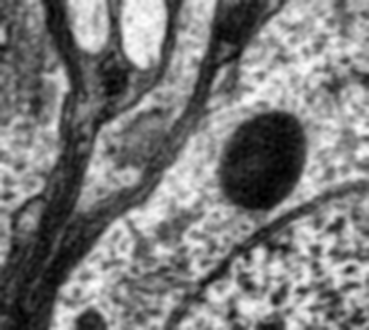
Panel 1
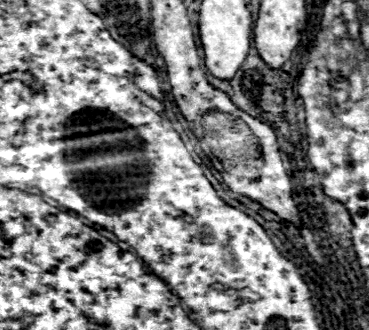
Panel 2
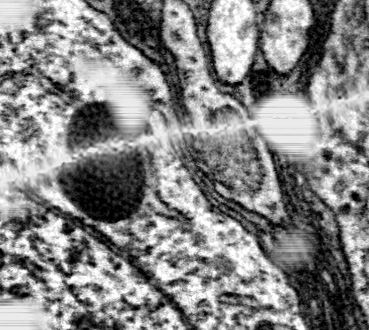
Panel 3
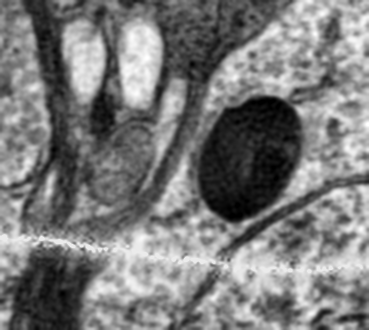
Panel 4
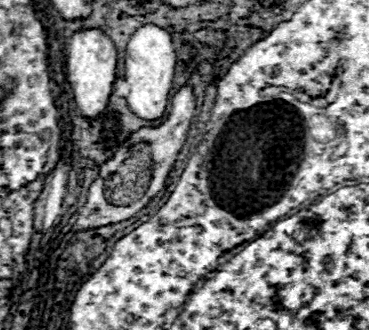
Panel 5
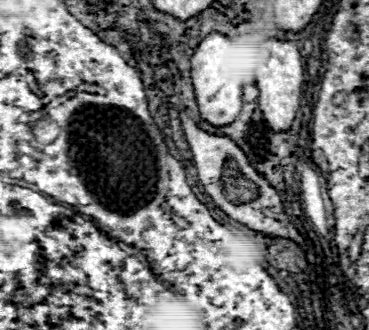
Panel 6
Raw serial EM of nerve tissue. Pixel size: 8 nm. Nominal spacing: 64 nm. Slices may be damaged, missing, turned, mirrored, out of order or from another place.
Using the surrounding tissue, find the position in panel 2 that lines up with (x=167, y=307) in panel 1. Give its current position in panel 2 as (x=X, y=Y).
(x=201, y=307)

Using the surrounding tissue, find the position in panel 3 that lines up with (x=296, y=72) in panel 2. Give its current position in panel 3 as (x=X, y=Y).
(x=305, y=70)

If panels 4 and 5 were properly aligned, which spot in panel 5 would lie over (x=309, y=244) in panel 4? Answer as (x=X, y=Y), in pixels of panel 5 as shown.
(x=317, y=244)

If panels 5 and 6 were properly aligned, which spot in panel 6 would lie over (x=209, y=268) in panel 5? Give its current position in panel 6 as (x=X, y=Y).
(x=159, y=268)

